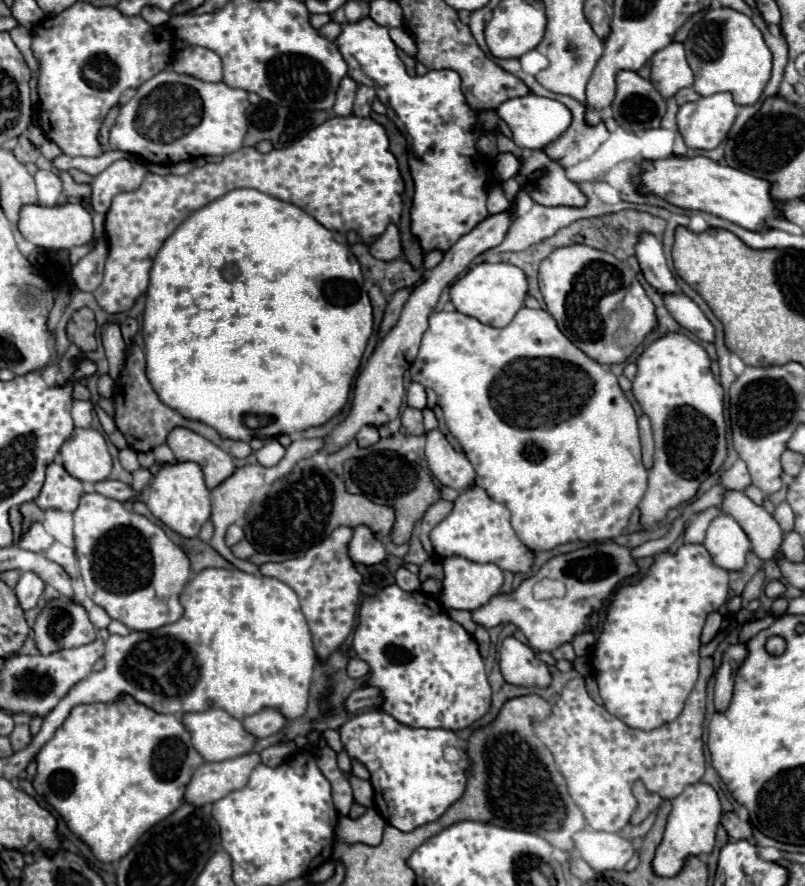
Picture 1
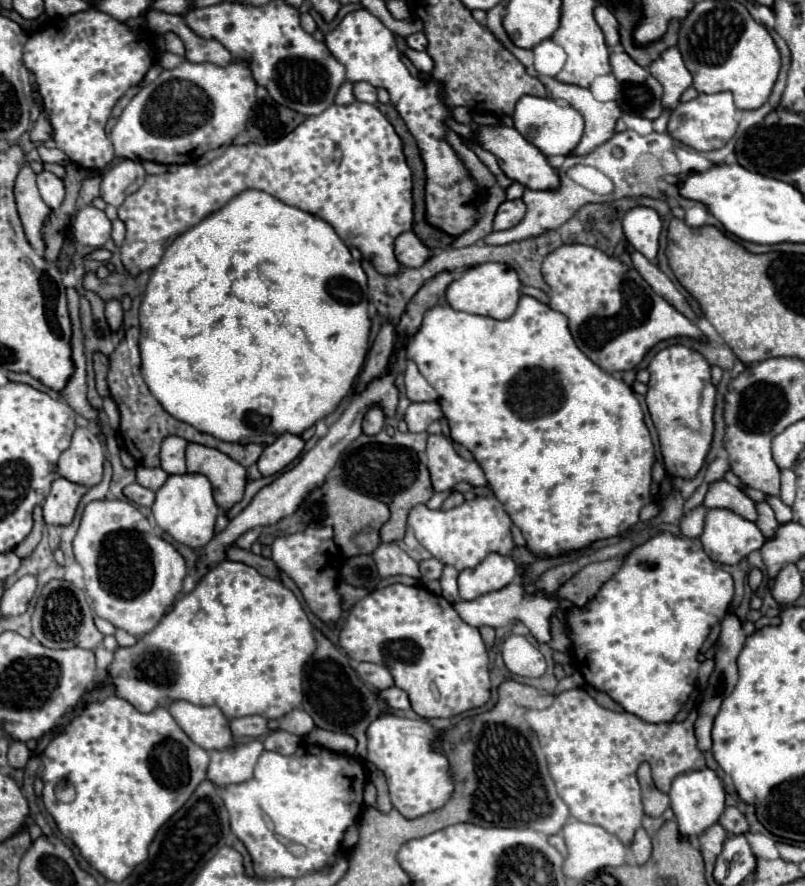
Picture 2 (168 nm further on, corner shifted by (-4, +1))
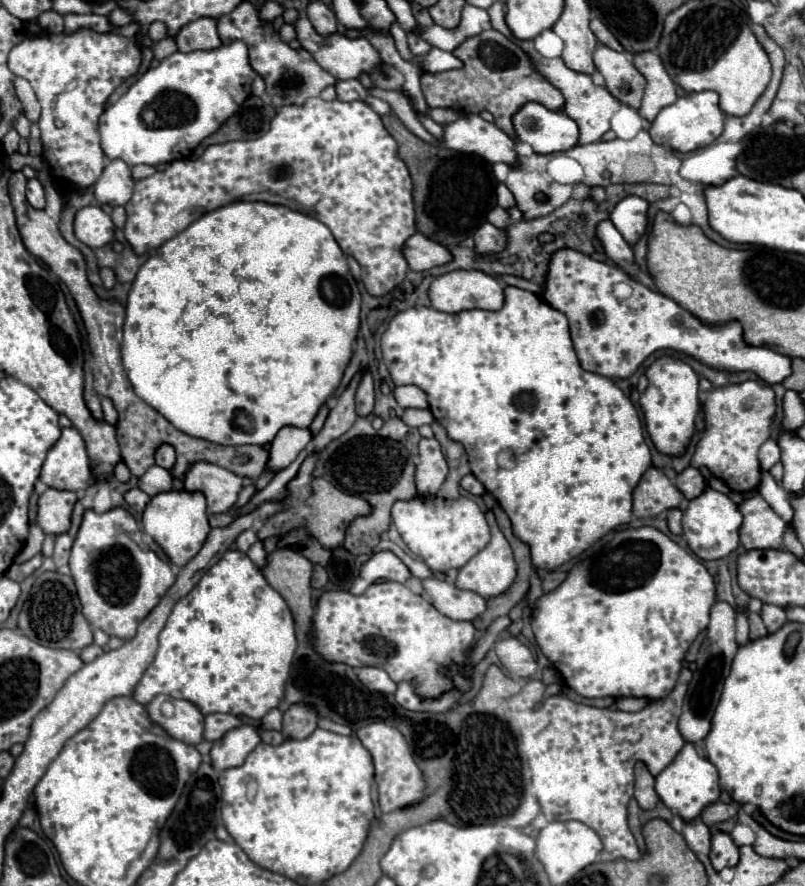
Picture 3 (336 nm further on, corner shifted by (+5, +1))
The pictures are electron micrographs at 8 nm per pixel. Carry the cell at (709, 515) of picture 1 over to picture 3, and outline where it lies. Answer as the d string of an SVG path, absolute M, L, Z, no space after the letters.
M671 509L667 523L669 523L669 531L675 535L681 535L681 519L683 519L683 511L681 509Z

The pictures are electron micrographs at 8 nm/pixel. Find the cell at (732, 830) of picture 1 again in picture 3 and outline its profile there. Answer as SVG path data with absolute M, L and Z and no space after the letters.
M721 801L711 803L709 807L703 809L701 819L709 829L729 833L737 823L737 805L727 805Z

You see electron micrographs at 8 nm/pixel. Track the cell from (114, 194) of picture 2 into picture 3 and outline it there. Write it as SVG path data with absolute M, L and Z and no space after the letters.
M121 159L109 161L103 169L99 181L95 183L95 197L103 205L125 205L133 193L131 167Z

